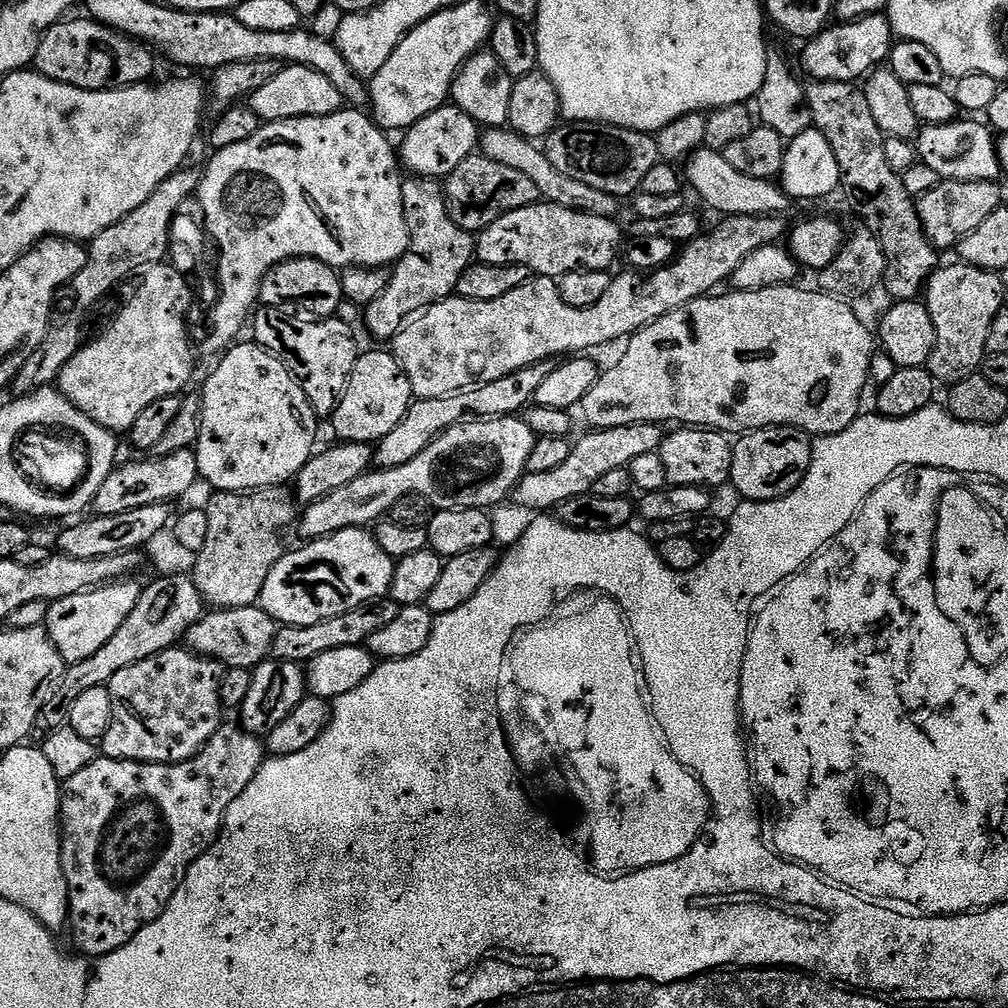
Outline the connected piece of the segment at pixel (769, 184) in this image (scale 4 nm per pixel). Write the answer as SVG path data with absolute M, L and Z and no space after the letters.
M700 148L686 161L686 184L693 188L710 207L721 212L721 217L730 216L762 216L776 218L788 208L790 198L779 183L762 178L750 178L750 174L742 174L742 170L734 170L730 162L726 162L723 152L715 152L709 148Z

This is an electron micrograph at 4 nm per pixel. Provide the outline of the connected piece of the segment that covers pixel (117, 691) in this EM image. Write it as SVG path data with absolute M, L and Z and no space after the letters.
M184 646L167 648L142 662L134 662L134 666L126 666L126 670L118 670L106 685L112 699L112 721L102 741L103 755L112 760L137 760L143 764L181 764L194 758L222 723L221 675L222 666L217 660L198 656Z

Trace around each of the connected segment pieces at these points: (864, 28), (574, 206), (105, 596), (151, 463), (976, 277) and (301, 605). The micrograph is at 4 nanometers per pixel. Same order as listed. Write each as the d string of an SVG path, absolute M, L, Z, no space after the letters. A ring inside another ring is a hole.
M887 15L867 16L847 22L836 22L811 37L800 56L804 72L822 82L860 82L891 57L894 37ZM884 60L884 62L883 62Z
M507 127L487 129L482 136L482 152L494 162L502 162L502 166L510 166L513 170L522 170L526 178L534 178L534 186L538 186L541 197L547 203L595 216L612 218L617 215L615 212L619 210L621 204L617 197L606 194L602 190L594 190L594 186L586 186L586 182L566 178L566 174L561 174L554 166L554 162L550 162L547 151L539 143L519 136Z
M124 578L94 588L91 592L70 594L61 600L51 601L46 627L65 665L77 664L90 658L90 654L98 654L98 650L102 650L102 646L118 634L118 626L130 618L130 610L138 606L141 591L141 585L136 585L132 578Z
M178 450L178 454L170 454L159 458L136 458L133 464L121 463L112 469L111 474L98 486L98 494L93 498L90 505L91 511L98 516L117 516L126 514L126 510L138 510L142 506L151 504L163 504L165 502L176 502L179 496L184 496L192 487L195 486L196 480L201 479L196 461L196 453L192 450Z
M955 262L937 267L926 285L926 303L930 319L934 321L934 350L930 354L926 365L928 373L941 385L951 386L964 380L968 376L977 375L978 369L984 363L988 351L986 338L990 338L990 322L998 318L1000 309L1005 307L1004 300L1004 276L998 272L975 268L963 262Z
M347 528L321 540L305 543L297 552L285 551L284 557L270 570L266 586L262 586L258 604L276 619L277 625L314 626L326 618L346 614L371 600L385 599L391 593L392 579L396 565L394 561L378 546L375 535L364 528Z

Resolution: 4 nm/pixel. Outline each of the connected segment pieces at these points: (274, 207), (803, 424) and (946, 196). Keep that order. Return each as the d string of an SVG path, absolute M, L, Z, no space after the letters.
M348 106L329 116L303 116L289 120L273 120L261 126L258 134L254 134L254 138L246 138L246 142L238 142L238 146L226 146L211 153L212 161L209 162L208 169L203 169L200 177L198 201L200 200L200 208L204 211L204 224L208 227L217 250L220 251L220 297L216 300L216 317L212 320L214 347L220 348L219 350L227 349L239 337L236 335L243 330L247 320L249 323L257 307L260 287L266 274L282 262L310 258L318 262L326 262L334 269L343 270L353 266L383 268L395 265L397 260L404 257L404 252L408 248L408 223L404 217L404 203L402 202L402 186L404 185L402 175L400 176L402 164L398 159L394 144L391 144L384 136L387 136L385 129L381 128L371 115Z
M784 284L781 288L767 288L757 292L728 290L725 296L720 296L721 294L699 296L694 302L658 318L653 324L647 324L642 331L637 332L623 345L625 348L624 353L620 356L620 361L613 368L605 367L601 371L598 382L590 390L590 394L586 394L586 398L582 398L578 412L584 415L584 420L588 423L587 427L595 430L614 426L630 426L631 424L664 426L667 425L667 420L673 420L673 425L676 426L695 426L725 434L757 432L759 428L801 428L802 431L815 438L844 432L846 426L853 424L856 417L862 412L860 395L863 394L864 387L870 384L869 372L874 353L874 332L873 329L871 332L856 317L856 312L848 305L851 303L847 299L823 290L811 292L808 288L796 287L792 284Z
M941 180L934 190L916 200L916 213L922 224L922 230L928 240L938 250L955 249L970 230L975 230L985 218L990 218L994 210L1002 206L999 183L962 182L961 180Z

